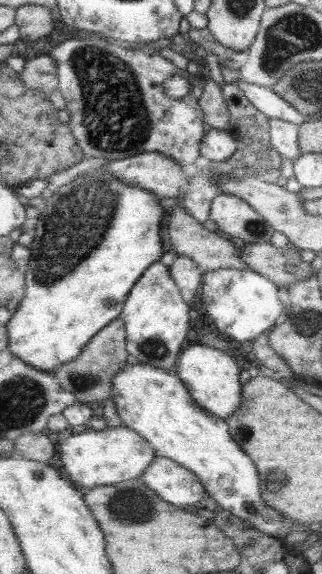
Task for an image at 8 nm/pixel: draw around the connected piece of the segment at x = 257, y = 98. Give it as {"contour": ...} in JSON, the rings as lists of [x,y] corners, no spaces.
{"contour":[[[237,78],[236,82],[237,86],[247,93],[249,100],[252,100],[253,104],[271,120],[273,118],[287,120],[287,122],[293,122],[297,126],[301,126],[305,122],[305,115],[280,94],[277,94],[272,87],[251,84],[243,78]]]}

